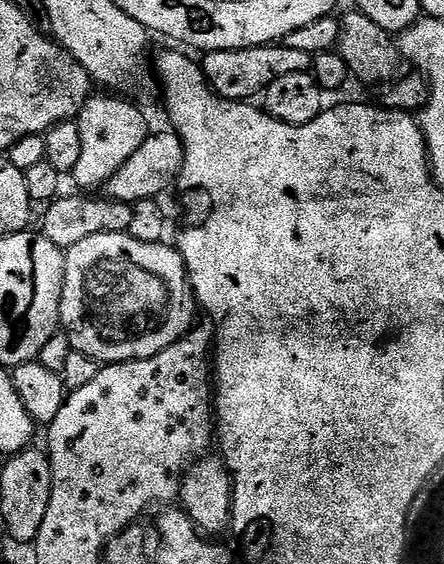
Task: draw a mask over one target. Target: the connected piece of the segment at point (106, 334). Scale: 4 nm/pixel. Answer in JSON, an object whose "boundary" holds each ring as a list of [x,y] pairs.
{"boundary":[[[112,232],[111,234],[94,234],[93,237],[71,246],[65,252],[65,285],[61,295],[61,323],[60,331],[69,339],[74,352],[87,354],[87,358],[96,360],[98,365],[122,364],[132,360],[146,360],[179,342],[194,327],[193,308],[195,309],[195,297],[193,286],[189,282],[189,272],[185,268],[185,260],[176,247],[169,242],[152,244],[151,242],[139,242],[128,232]]]}

